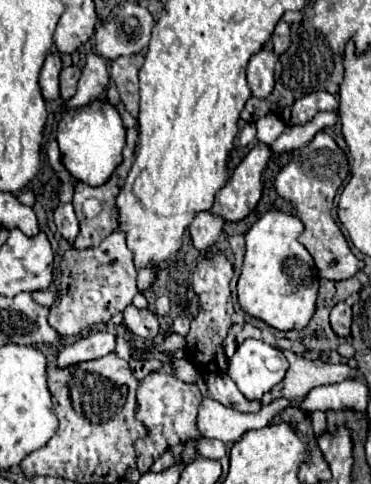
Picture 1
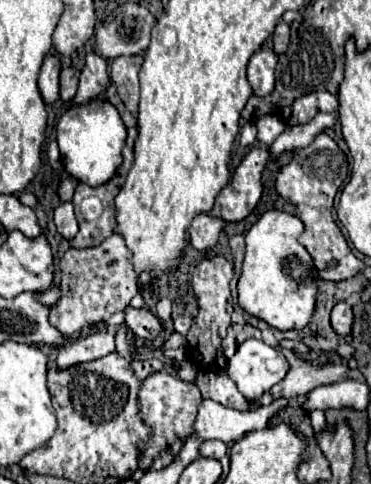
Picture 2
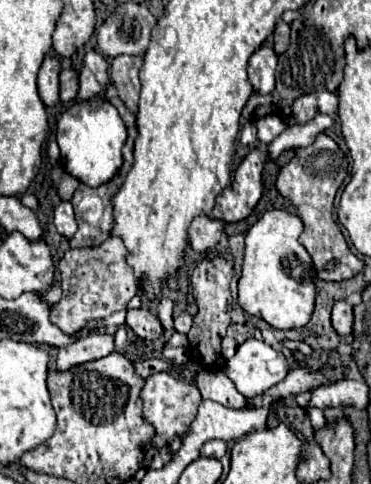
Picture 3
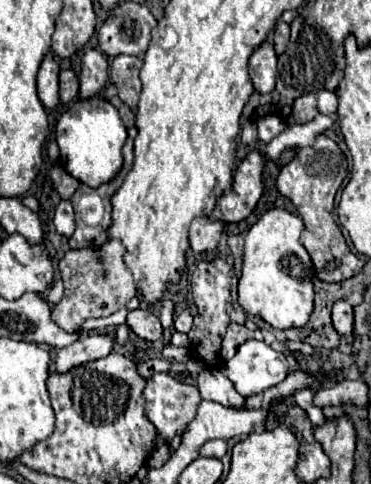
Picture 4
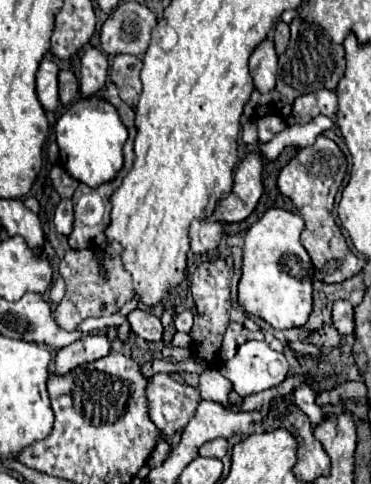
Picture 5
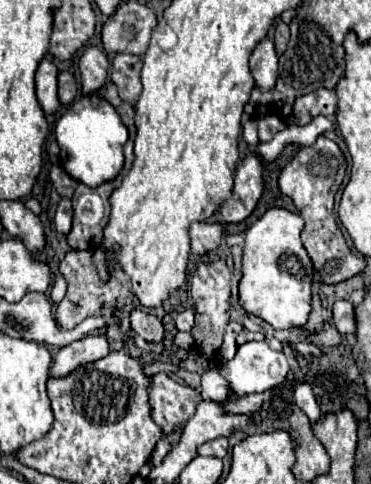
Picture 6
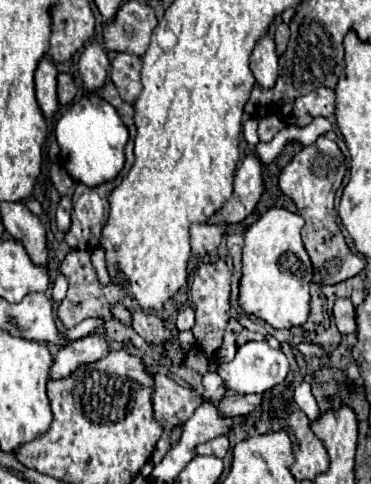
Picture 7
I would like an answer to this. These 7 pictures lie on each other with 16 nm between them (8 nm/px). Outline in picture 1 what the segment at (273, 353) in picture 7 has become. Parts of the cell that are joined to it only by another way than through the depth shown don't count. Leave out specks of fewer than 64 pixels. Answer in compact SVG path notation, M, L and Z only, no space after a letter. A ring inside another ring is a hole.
M244 340L230 358L226 374L248 400L258 400L272 386L284 380L286 370L288 360L282 350L272 348L262 340Z

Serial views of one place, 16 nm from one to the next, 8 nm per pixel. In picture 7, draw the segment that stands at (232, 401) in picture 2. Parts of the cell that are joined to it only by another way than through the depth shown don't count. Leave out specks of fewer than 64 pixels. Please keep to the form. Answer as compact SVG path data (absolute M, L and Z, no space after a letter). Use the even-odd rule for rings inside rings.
M208 372L204 374L204 396L210 400L220 400L220 396L224 396L224 384L220 380L220 376L216 372Z

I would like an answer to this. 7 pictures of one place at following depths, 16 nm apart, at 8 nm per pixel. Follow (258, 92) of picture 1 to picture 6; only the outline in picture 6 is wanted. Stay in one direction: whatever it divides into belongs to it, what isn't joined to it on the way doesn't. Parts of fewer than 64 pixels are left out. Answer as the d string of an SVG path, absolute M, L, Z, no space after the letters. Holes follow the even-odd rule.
M264 36L254 48L250 56L250 72L260 90L274 88L278 76L278 56L274 50L274 42L268 36Z

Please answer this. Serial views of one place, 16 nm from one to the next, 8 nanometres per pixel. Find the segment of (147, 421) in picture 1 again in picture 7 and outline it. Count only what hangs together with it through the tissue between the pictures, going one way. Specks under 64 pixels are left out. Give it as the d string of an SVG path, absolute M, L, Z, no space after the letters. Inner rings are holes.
M156 374L156 390L152 396L154 414L164 428L186 422L202 402L202 396L196 390L178 386L174 380Z

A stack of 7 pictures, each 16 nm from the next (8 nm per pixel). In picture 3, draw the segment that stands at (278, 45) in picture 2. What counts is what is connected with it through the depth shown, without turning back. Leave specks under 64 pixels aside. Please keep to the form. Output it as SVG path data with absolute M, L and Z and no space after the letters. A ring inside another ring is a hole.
M278 20L274 30L274 52L282 54L288 46L288 40L290 40L290 26L284 20Z

